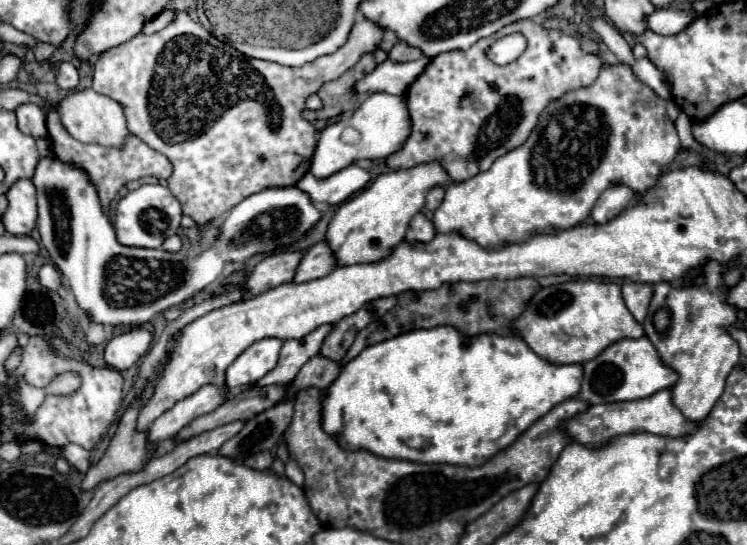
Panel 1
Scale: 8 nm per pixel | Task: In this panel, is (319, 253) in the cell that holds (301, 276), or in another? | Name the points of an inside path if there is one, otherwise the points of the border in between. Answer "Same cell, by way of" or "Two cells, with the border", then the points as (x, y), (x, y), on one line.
Same cell, by way of (309, 256)

